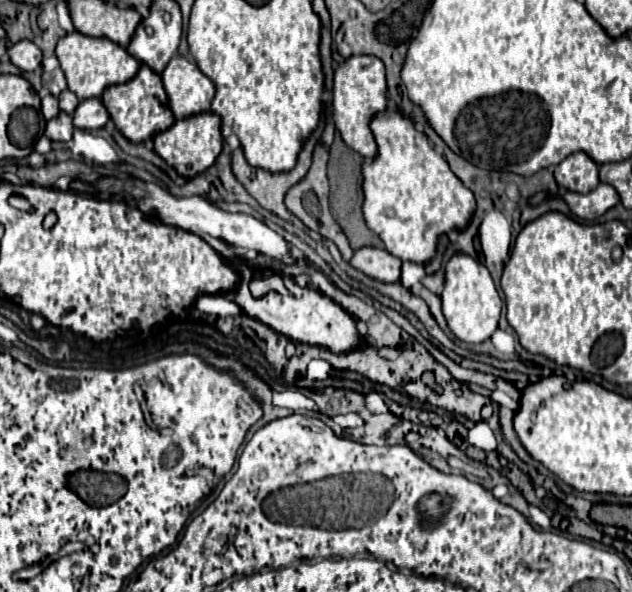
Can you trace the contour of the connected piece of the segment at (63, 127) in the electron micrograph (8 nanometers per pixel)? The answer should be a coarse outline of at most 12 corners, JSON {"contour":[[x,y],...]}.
{"contour":[[64,111],[46,123],[44,135],[52,141],[68,141],[74,125]]}

